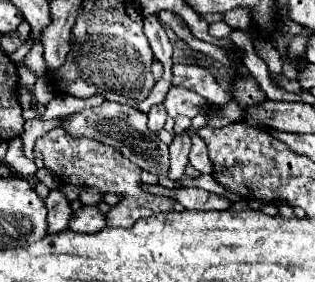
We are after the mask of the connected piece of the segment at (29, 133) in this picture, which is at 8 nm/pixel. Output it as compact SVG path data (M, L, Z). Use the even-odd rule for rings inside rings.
M28 119L28 121L24 123L24 133L22 133L22 149L24 149L24 155L32 159L32 157L34 157L34 155L32 155L32 147L34 147L34 143L36 143L36 139L38 139L40 135L44 135L46 131L58 127L58 125L60 125L58 119L52 119L52 121Z

